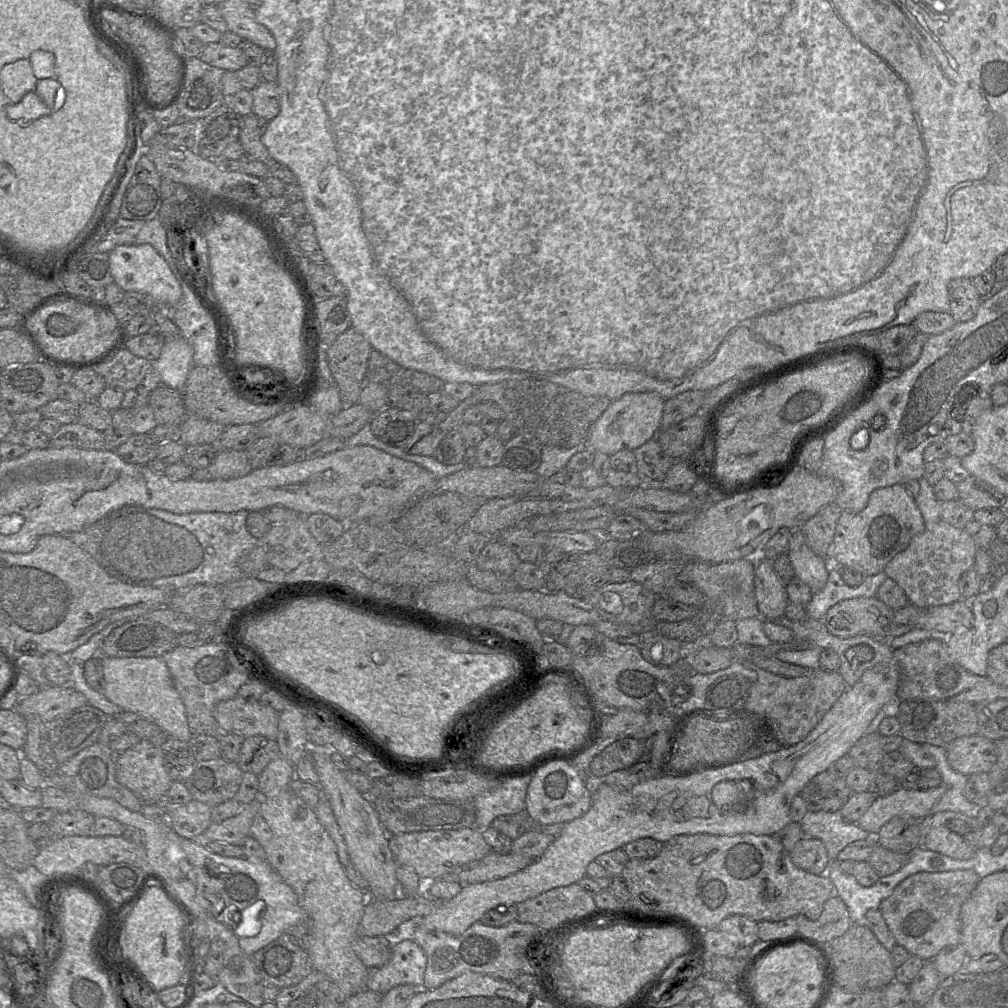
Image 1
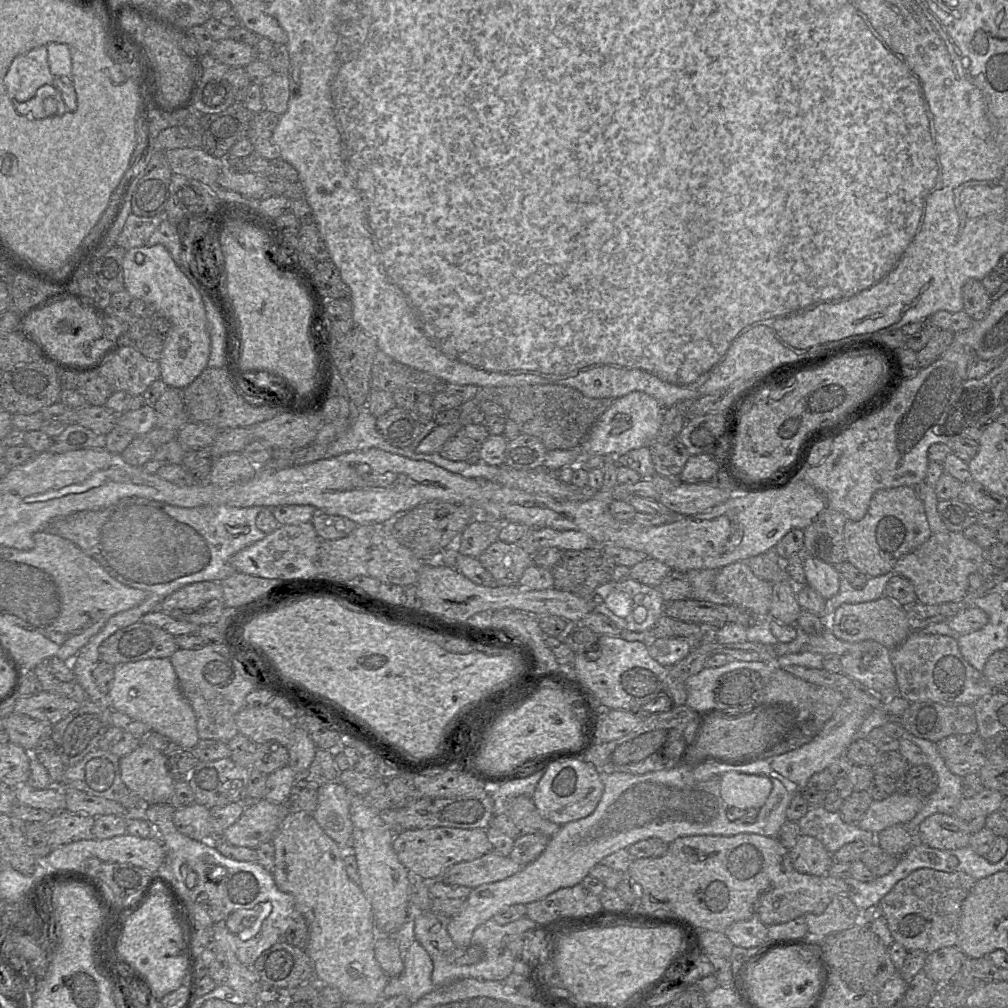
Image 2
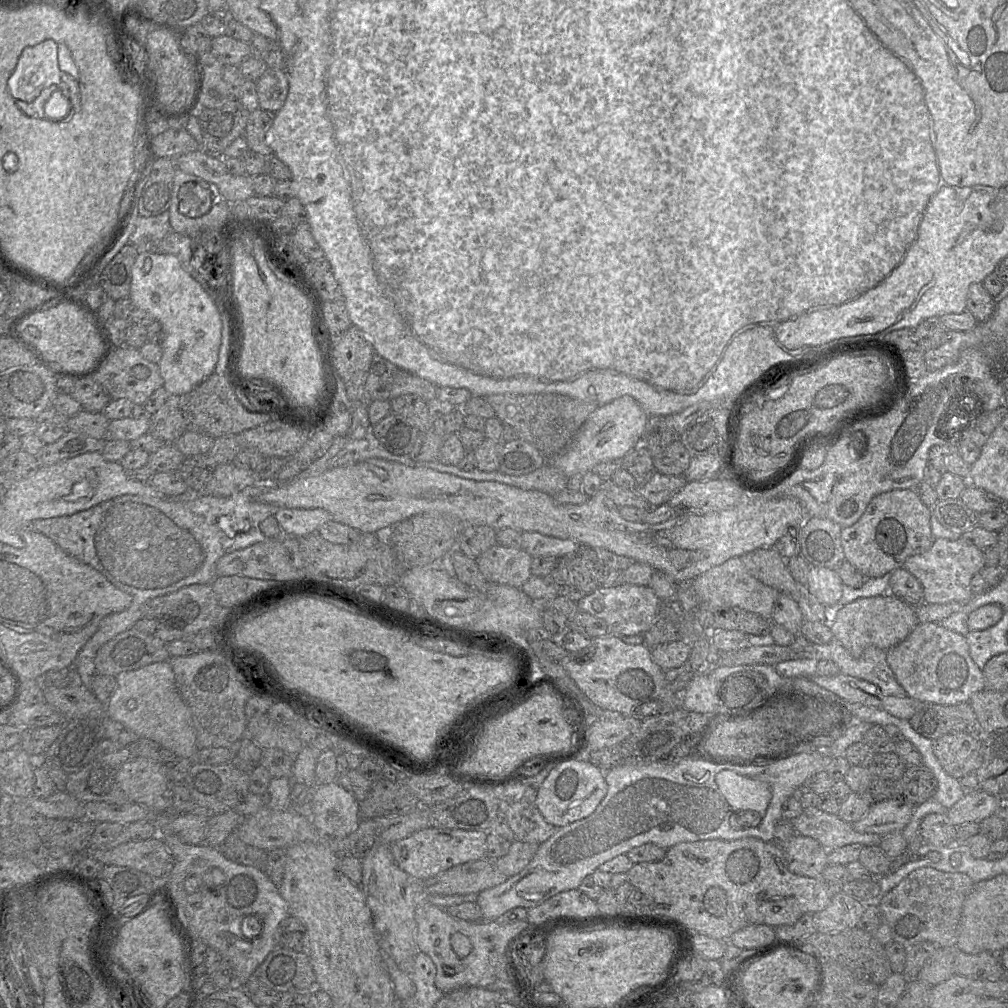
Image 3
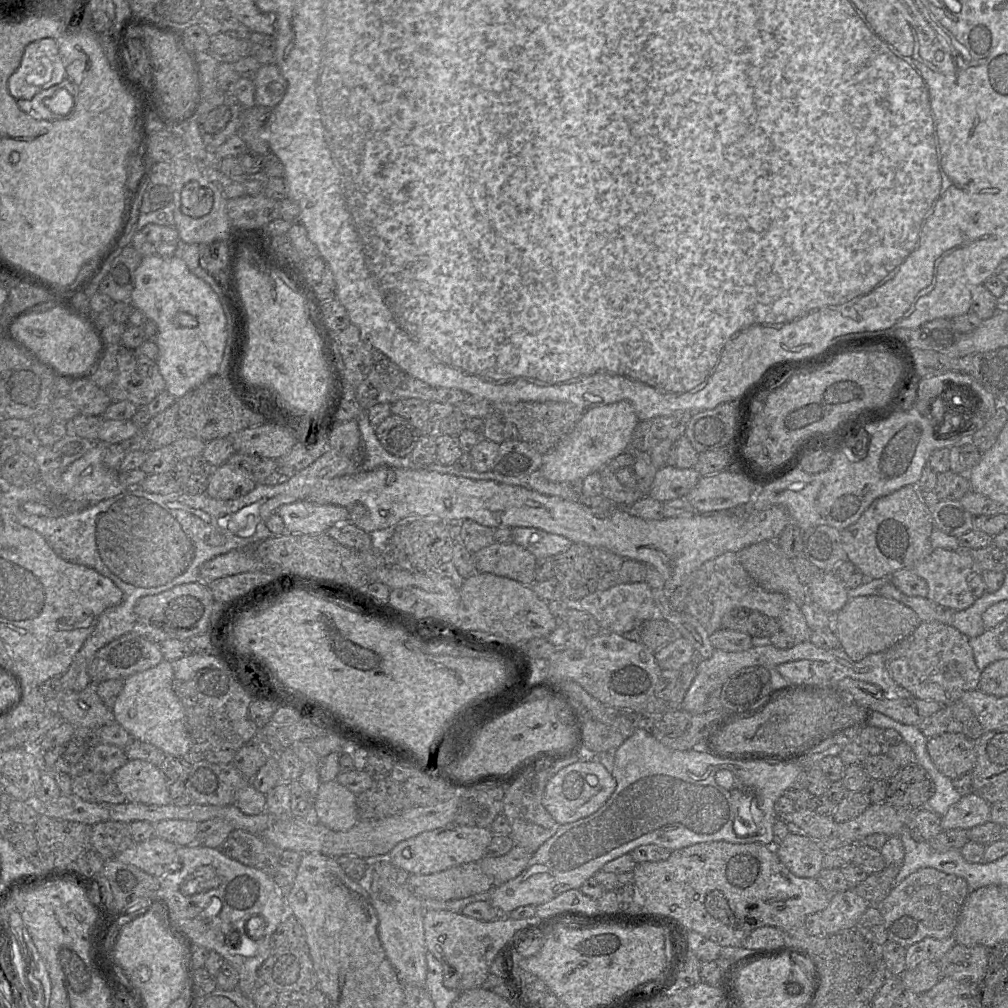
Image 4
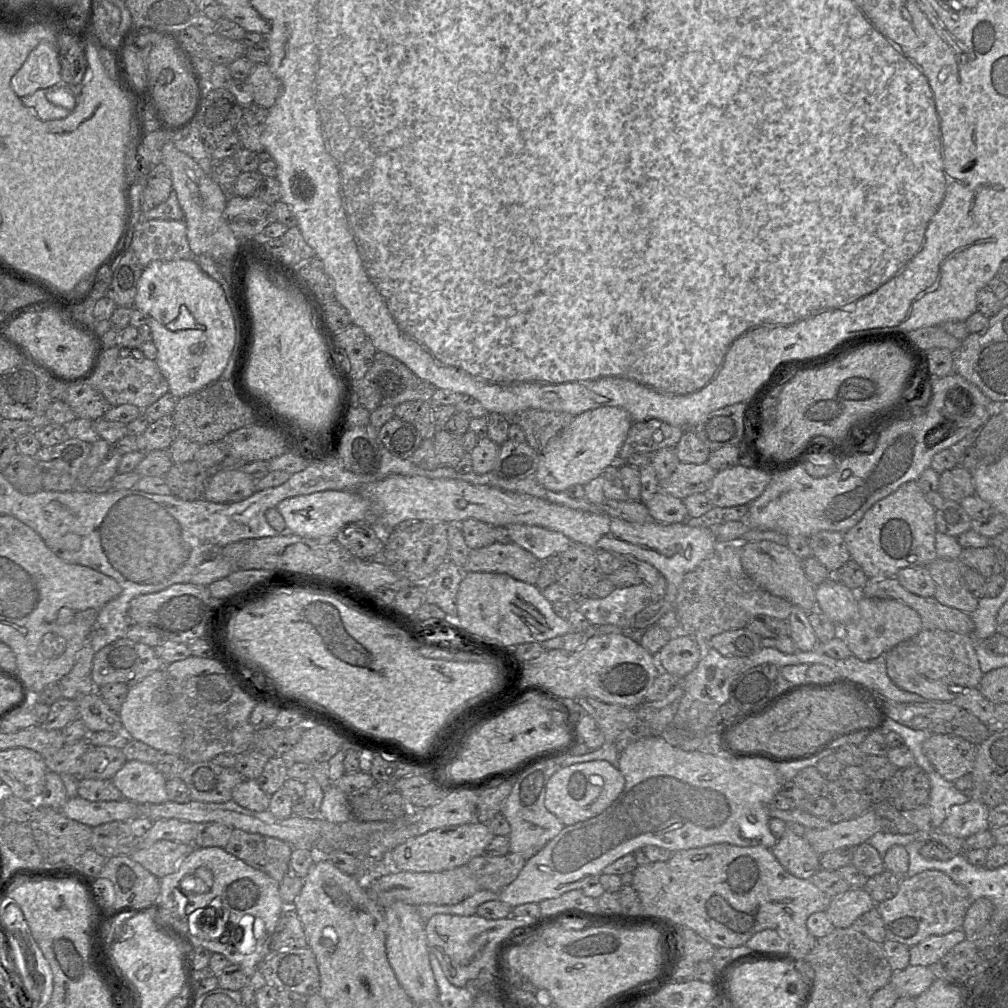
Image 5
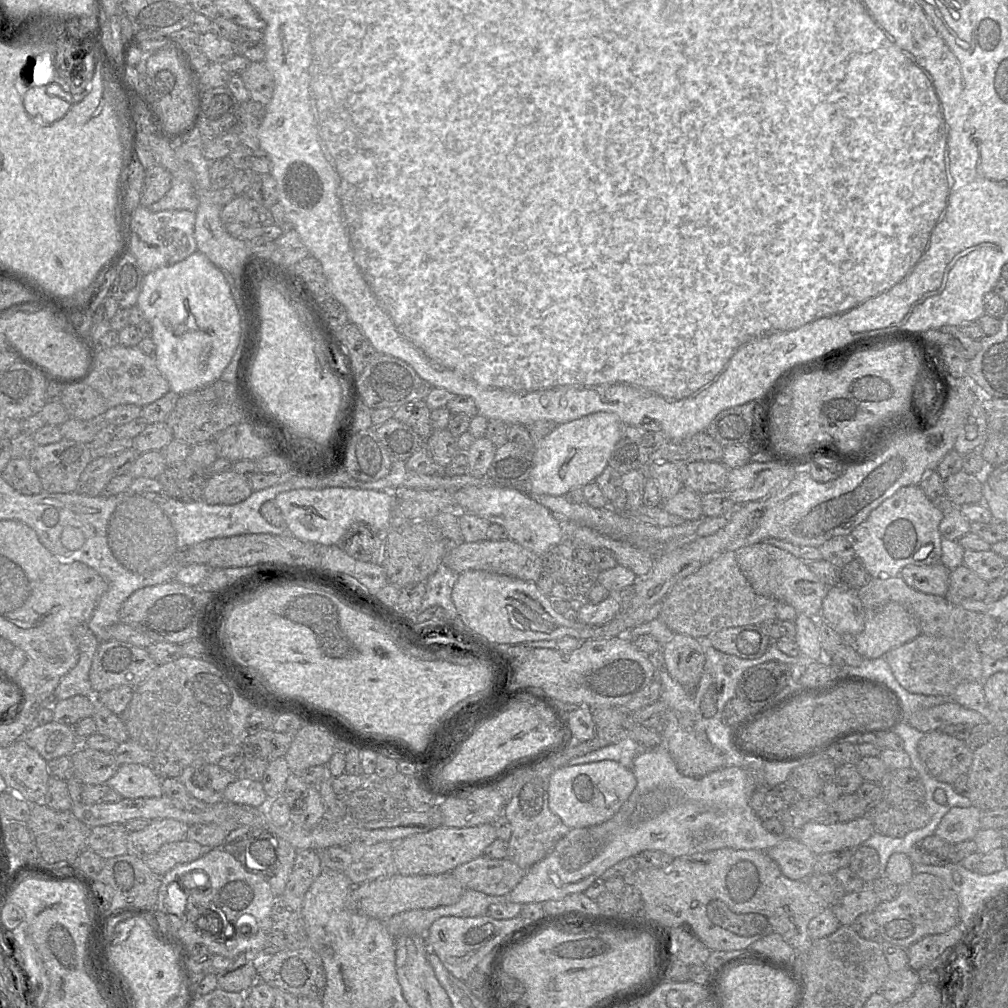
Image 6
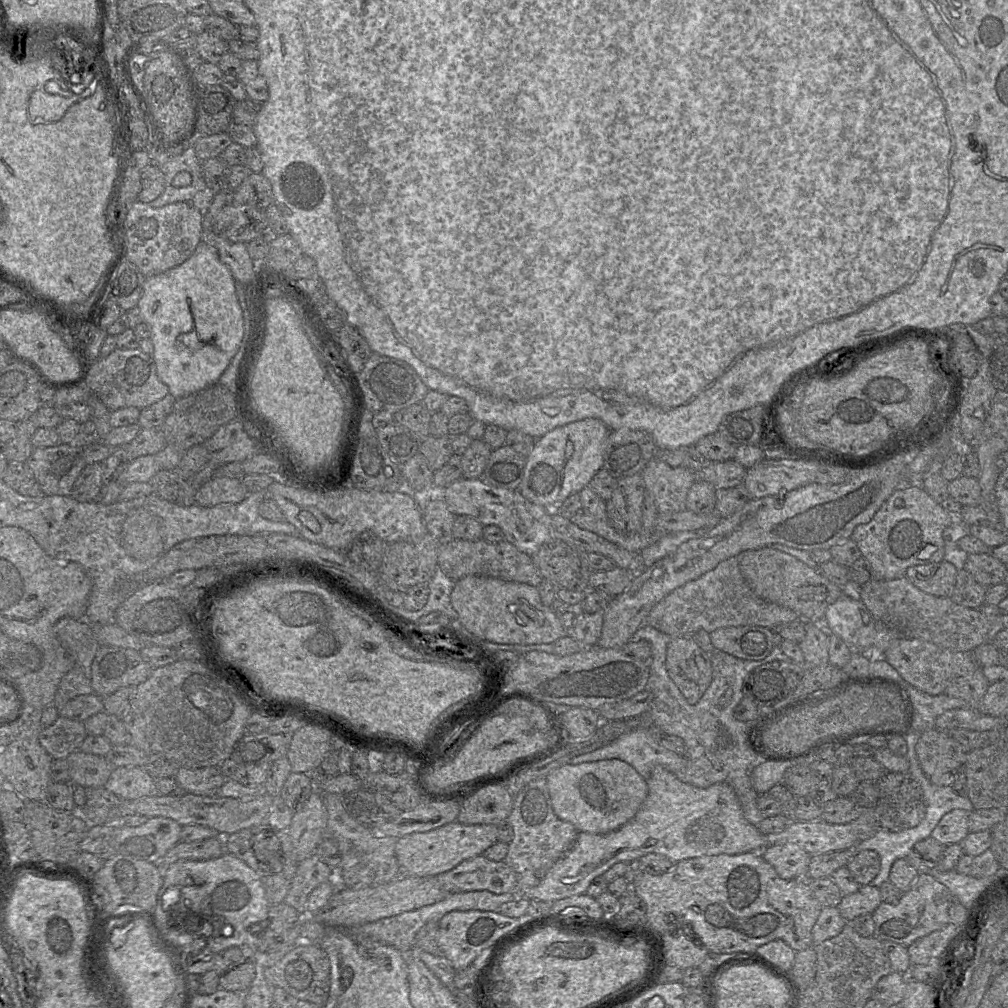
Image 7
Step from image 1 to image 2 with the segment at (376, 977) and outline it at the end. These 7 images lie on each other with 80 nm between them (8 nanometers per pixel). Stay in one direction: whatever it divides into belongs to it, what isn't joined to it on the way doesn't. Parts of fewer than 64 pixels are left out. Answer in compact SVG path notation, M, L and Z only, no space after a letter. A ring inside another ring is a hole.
M415 940L403 952L403 972L389 978L383 998L404 995L413 1004L435 989L431 980L432 959L427 951Z

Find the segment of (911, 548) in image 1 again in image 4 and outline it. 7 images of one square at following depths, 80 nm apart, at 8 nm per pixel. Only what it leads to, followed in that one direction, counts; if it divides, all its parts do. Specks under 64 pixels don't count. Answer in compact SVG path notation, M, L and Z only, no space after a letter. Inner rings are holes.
M935 548L912 569L928 584L927 598L954 611L969 608L976 600L969 587L969 576L976 570L970 551Z

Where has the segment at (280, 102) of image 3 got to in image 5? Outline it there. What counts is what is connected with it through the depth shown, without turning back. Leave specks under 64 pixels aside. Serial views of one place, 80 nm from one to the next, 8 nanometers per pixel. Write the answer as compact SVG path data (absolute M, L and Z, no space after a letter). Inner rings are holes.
M256 64L247 78L253 94L253 103L270 109L281 93L281 83L267 64Z

